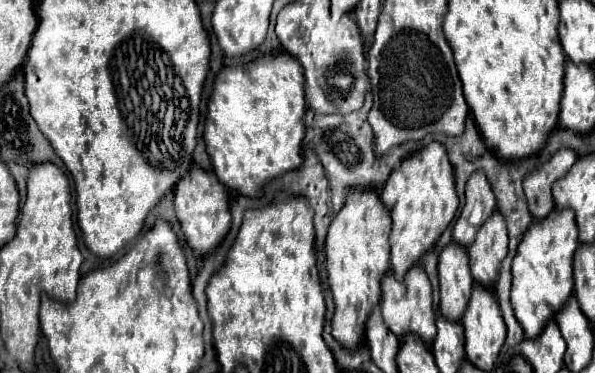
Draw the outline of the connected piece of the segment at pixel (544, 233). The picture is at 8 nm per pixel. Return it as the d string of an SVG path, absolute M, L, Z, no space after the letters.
M554 209L548 217L534 221L518 245L512 263L512 307L528 339L544 331L544 323L564 307L572 295L572 255L578 247L578 227L572 209Z

